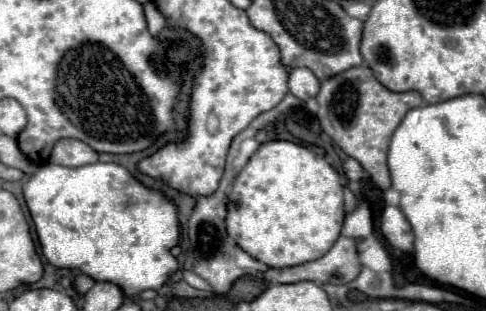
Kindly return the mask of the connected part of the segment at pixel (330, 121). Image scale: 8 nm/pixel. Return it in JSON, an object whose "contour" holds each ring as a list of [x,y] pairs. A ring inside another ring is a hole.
{"contour":[[[367,65],[353,67],[341,75],[335,75],[321,83],[321,91],[315,97],[319,101],[317,119],[323,131],[353,159],[345,161],[345,175],[349,181],[363,179],[363,169],[373,177],[373,183],[382,191],[385,207],[401,209],[401,193],[393,189],[389,171],[389,145],[395,127],[401,123],[407,111],[423,103],[417,91],[393,93],[383,87]],[[363,165],[363,167],[361,167]]]}

